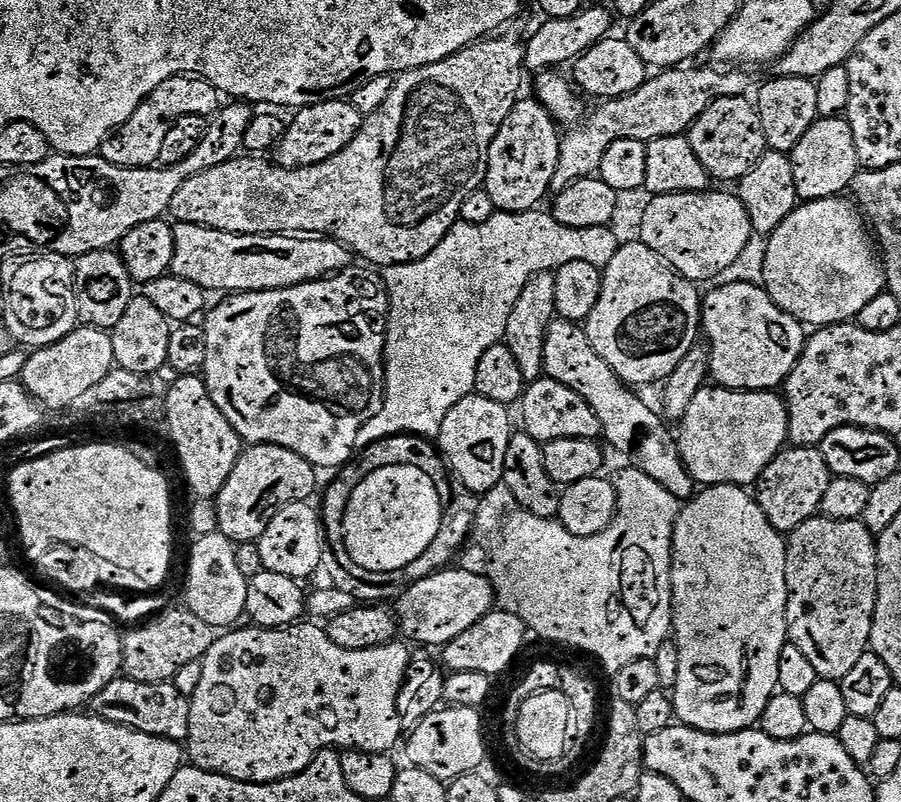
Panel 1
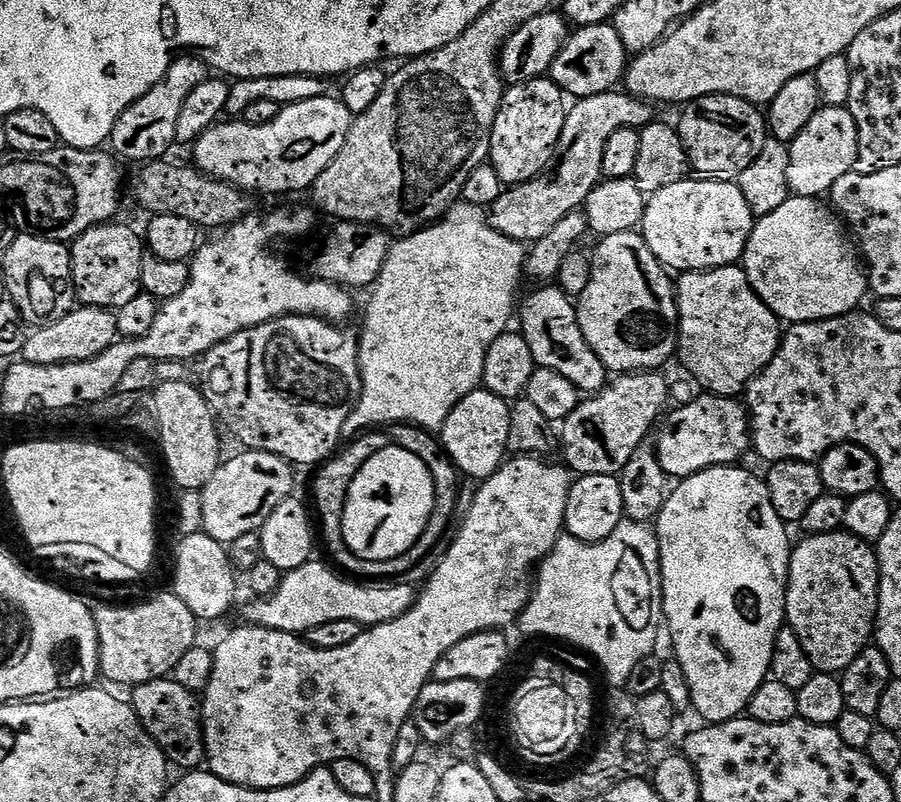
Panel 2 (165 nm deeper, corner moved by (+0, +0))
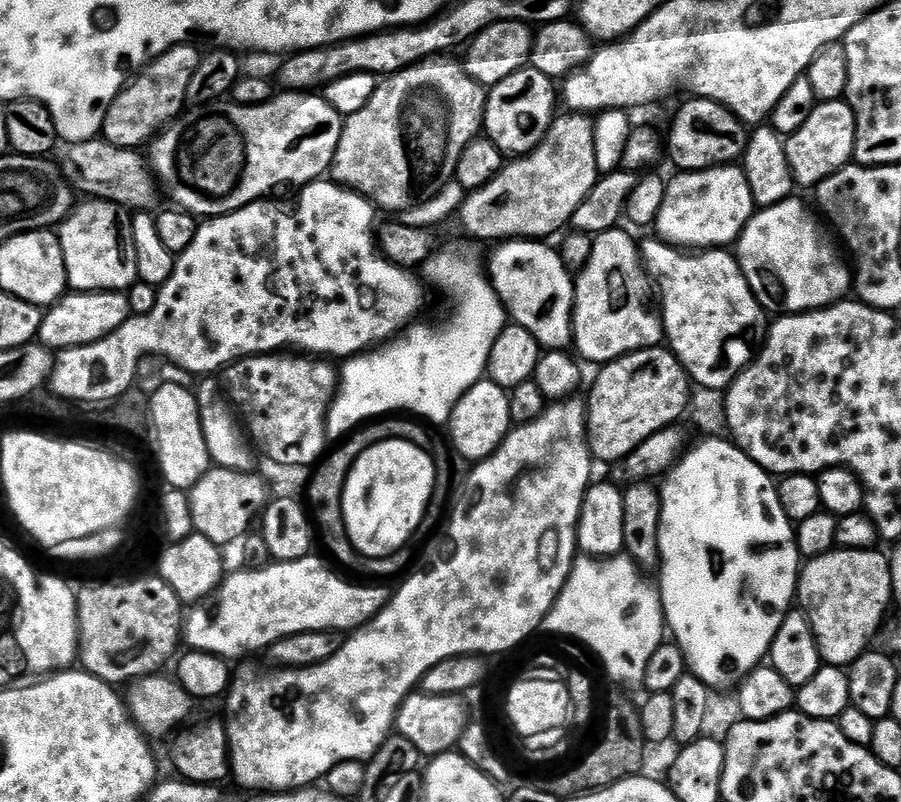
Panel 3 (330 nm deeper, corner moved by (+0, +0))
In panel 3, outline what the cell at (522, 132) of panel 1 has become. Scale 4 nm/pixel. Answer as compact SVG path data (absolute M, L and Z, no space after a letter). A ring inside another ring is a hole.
M531 66L518 69L510 78L491 85L484 111L483 131L495 141L505 157L527 156L546 138L552 121L558 115L558 88L553 77Z

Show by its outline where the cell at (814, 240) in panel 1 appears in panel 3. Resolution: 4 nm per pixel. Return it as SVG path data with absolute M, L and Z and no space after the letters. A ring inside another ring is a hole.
M789 198L769 208L760 208L734 245L734 255L740 262L746 282L752 287L752 293L759 298L764 309L777 308L777 313L780 314L814 312L817 308L827 308L829 304L845 299L854 284L849 265L848 268L844 265L844 260L836 249L837 241L828 237L829 229L816 221L815 211L812 213L802 201L796 199Z

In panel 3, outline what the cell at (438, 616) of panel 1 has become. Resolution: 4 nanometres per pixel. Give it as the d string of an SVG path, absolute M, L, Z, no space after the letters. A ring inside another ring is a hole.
M310 555L301 560L270 562L265 568L248 568L244 572L229 571L215 590L203 600L193 603L189 612L187 609L182 620L183 643L188 643L189 649L225 658L248 656L251 652L263 653L271 644L290 634L362 628L388 605L390 592L389 589L384 589L387 587L369 586L364 582L351 584L316 559L315 555Z

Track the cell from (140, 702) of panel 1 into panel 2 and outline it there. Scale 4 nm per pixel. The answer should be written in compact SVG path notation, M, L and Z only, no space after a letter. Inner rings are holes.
M165 678L135 685L131 689L130 703L140 719L140 725L150 734L152 741L164 751L165 756L180 770L196 770L205 763L204 717L199 695L177 680Z

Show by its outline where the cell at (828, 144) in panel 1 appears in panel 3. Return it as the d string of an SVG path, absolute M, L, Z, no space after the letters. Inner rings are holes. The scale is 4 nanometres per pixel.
M847 99L826 100L817 103L814 114L806 118L806 123L794 134L786 137L786 158L790 162L792 179L808 190L830 178L838 170L847 168L853 159L856 140L856 115Z

